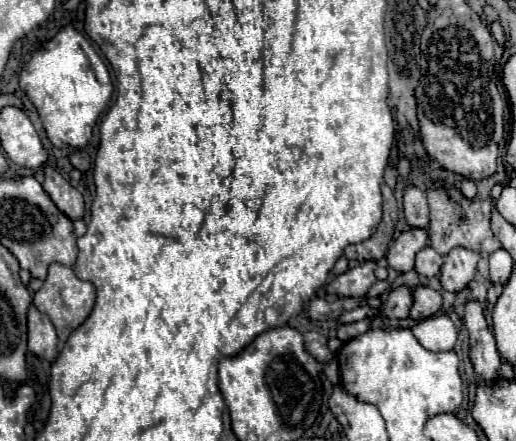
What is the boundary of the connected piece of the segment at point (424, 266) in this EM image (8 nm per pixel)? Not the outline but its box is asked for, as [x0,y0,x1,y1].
[415,246,443,278]

